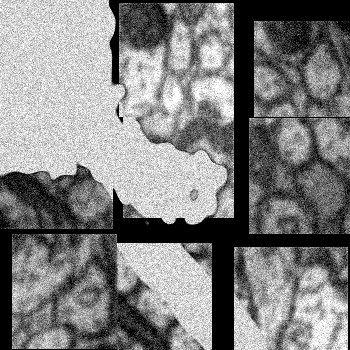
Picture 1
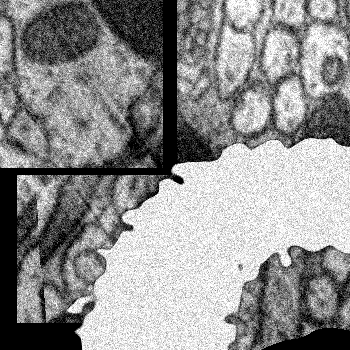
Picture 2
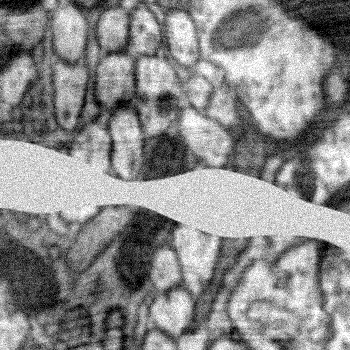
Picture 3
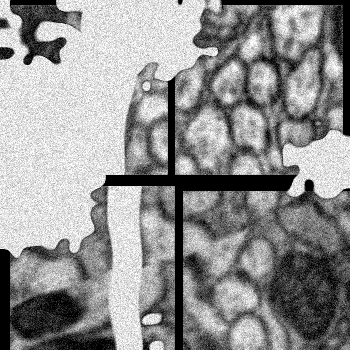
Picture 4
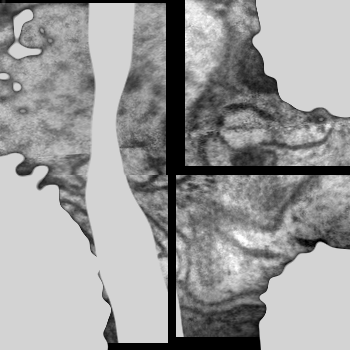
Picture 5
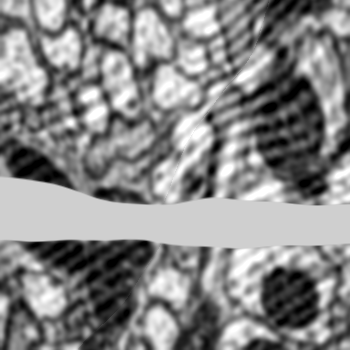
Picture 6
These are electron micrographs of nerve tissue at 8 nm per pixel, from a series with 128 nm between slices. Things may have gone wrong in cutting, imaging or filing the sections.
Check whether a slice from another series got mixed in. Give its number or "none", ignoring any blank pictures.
5

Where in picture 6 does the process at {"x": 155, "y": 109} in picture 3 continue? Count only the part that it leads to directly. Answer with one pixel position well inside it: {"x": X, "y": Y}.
{"x": 151, "y": 39}

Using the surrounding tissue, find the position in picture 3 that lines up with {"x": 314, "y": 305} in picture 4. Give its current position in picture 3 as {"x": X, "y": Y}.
{"x": 96, "y": 309}

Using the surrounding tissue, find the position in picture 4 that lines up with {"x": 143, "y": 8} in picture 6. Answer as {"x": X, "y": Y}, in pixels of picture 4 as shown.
{"x": 211, "y": 100}

